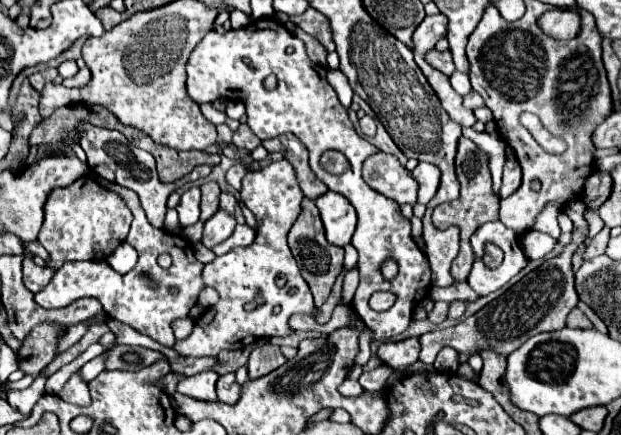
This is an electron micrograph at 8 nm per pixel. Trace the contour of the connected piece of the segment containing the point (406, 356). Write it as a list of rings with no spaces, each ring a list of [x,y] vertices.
[[[407,338],[401,342],[383,342],[377,348],[377,354],[393,370],[405,370],[407,366],[417,362],[419,350],[421,350],[419,338]]]

